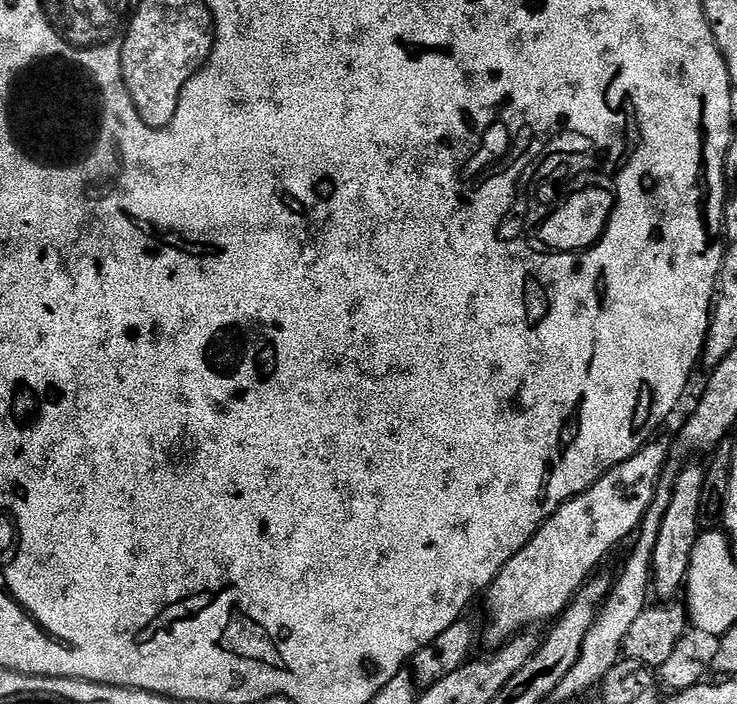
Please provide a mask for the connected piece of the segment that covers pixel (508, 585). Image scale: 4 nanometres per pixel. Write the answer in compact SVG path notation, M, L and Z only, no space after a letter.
M656 443L645 444L626 462L611 468L597 484L590 486L582 495L567 500L537 530L532 541L522 550L518 550L518 554L514 554L510 562L506 562L506 566L498 573L486 593L488 625L482 628L483 639L485 636L492 646L499 646L508 643L513 636L519 636L521 632L536 626L532 624L540 624L543 620L555 621L568 609L568 603L576 597L578 589L584 587L599 569L596 567L607 558L608 551L639 529L646 510L650 510L654 502L661 480L666 476L664 467L668 464L668 448L664 444Z

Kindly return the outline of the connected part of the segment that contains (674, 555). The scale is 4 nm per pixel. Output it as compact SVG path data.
M688 464L673 481L670 506L666 508L666 518L662 520L662 530L658 532L658 542L654 546L652 559L652 592L661 601L672 602L685 591L690 570L690 558L694 554L694 542L698 542L702 531L700 511L703 506L703 488L706 486L705 465Z

